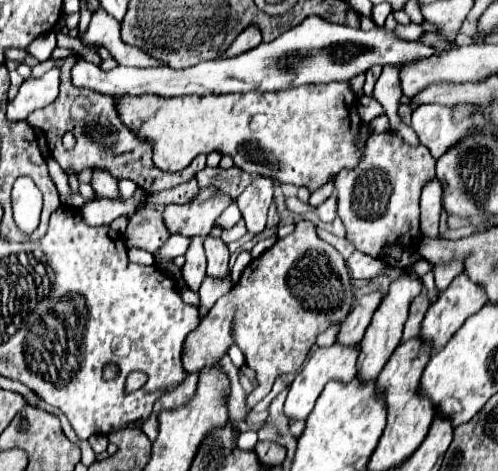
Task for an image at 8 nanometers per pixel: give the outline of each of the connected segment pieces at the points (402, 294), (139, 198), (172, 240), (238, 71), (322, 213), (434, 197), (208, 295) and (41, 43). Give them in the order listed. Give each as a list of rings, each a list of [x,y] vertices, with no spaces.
[[[405,274],[401,278],[397,278],[391,288],[389,294],[383,298],[383,302],[379,304],[363,340],[361,340],[361,352],[359,352],[359,372],[357,372],[357,380],[361,384],[369,384],[375,382],[379,372],[383,370],[383,366],[387,364],[387,360],[391,358],[391,354],[395,352],[399,340],[401,340],[401,332],[403,332],[403,324],[407,320],[407,312],[409,312],[409,304],[411,300],[421,292],[421,282],[415,274]]]
[[[137,188],[135,194],[125,202],[113,202],[113,200],[107,200],[107,198],[91,200],[85,206],[79,208],[79,214],[87,224],[103,226],[103,224],[109,224],[111,220],[115,220],[119,216],[129,216],[145,198],[147,198],[147,192]]]
[[[169,236],[169,240],[163,244],[163,248],[159,248],[159,260],[161,262],[169,262],[177,256],[183,256],[185,250],[189,246],[189,238],[185,236]]]
[[[307,16],[299,26],[287,30],[285,34],[281,34],[279,38],[275,38],[273,42],[263,42],[239,56],[233,58],[217,58],[217,60],[209,60],[209,62],[201,62],[197,66],[185,68],[185,70],[171,70],[167,66],[161,68],[127,68],[127,66],[115,66],[113,70],[105,72],[99,66],[87,62],[87,60],[79,60],[73,70],[71,70],[71,78],[75,86],[83,86],[83,88],[91,88],[95,92],[101,94],[111,94],[111,96],[141,96],[141,94],[157,94],[157,96],[183,96],[183,94],[231,94],[231,92],[277,92],[277,90],[285,90],[285,88],[293,88],[293,86],[301,86],[301,84],[327,84],[327,82],[339,82],[339,80],[351,80],[353,76],[367,72],[373,64],[401,64],[405,60],[423,60],[433,56],[435,50],[431,46],[419,44],[419,42],[407,42],[397,38],[391,30],[385,28],[375,28],[375,30],[361,30],[361,28],[351,28],[351,26],[343,26],[343,24],[331,24],[319,16]]]
[[[335,194],[329,196],[321,206],[317,206],[317,214],[323,222],[331,222],[337,216],[337,212],[335,212]]]
[[[431,178],[421,190],[421,232],[423,236],[439,234],[439,214],[441,214],[441,182]]]
[[[231,274],[223,276],[223,280],[211,280],[211,276],[203,278],[203,284],[199,288],[199,296],[201,296],[201,318],[207,314],[207,310],[217,302],[219,296],[227,294],[231,290]]]
[[[51,30],[51,32],[45,32],[43,36],[38,36],[31,42],[29,45],[29,54],[43,62],[43,60],[49,60],[49,56],[51,56],[55,46],[57,46],[56,34],[54,30]]]

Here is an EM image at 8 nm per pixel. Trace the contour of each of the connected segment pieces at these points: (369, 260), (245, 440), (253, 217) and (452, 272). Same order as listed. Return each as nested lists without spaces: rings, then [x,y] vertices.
[[[355,250],[347,260],[347,266],[351,270],[351,276],[359,280],[359,278],[375,278],[377,274],[383,274],[389,264],[381,258],[373,258],[373,256],[367,256],[365,252]]]
[[[249,430],[242,432],[238,438],[237,445],[239,448],[244,450],[253,450],[258,442],[257,432]]]
[[[255,176],[255,180],[239,194],[235,200],[243,220],[247,222],[247,230],[259,234],[267,222],[267,210],[273,200],[273,186],[275,182],[265,176]]]
[[[455,260],[455,262],[449,262],[449,264],[439,264],[439,266],[433,266],[433,274],[435,274],[435,286],[437,286],[437,292],[441,294],[449,284],[451,280],[463,272],[463,262],[461,260]]]

